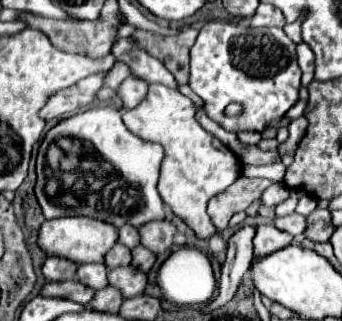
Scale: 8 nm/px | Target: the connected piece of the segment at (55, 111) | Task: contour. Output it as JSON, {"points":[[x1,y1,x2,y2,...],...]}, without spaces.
{"points":[[94,74,94,76,80,80,78,84,70,86,70,88,66,88,66,90,54,92,46,100,46,106,42,106,40,118,46,122,48,120,64,120,64,118,76,114,78,110,90,106,96,90,102,86,102,78,104,78,104,74]]}

